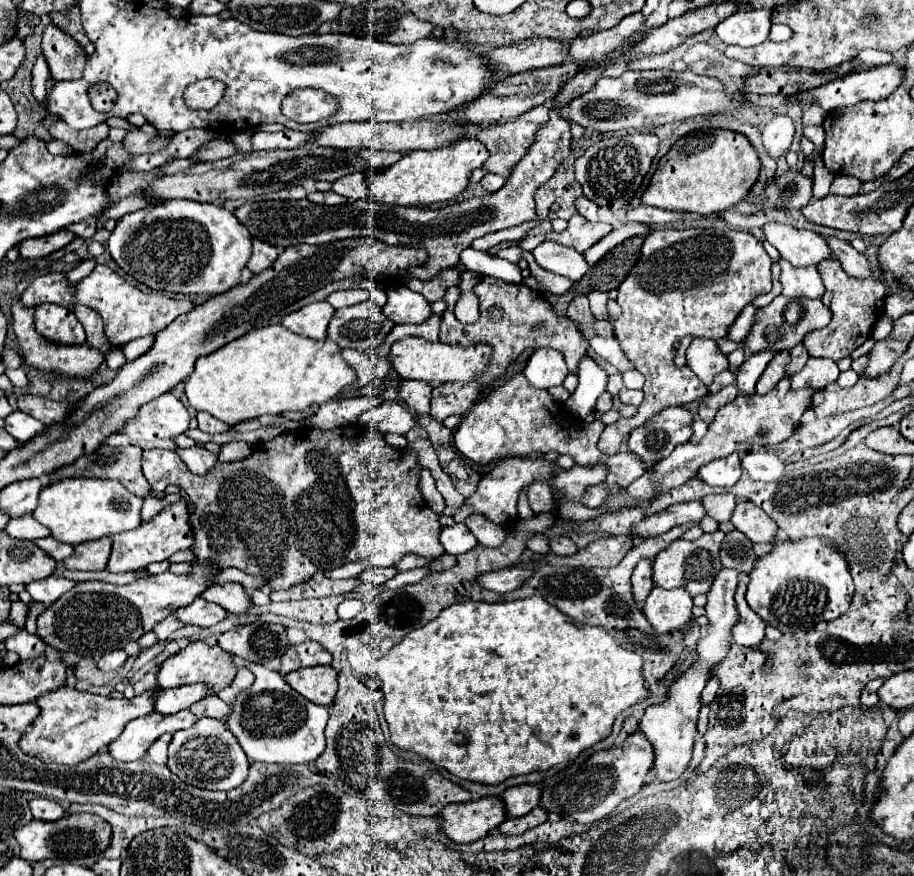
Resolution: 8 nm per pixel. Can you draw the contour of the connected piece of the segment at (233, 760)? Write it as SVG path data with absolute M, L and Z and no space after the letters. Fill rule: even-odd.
M200 718L192 728L178 730L168 748L168 768L186 784L206 790L232 790L248 776L248 760L222 720Z

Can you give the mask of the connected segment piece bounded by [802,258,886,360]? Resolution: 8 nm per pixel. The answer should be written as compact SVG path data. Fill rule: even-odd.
M834 258L824 260L822 264L818 264L818 272L822 276L822 282L824 282L826 290L832 292L832 302L830 302L832 322L826 328L820 328L816 332L808 332L802 338L802 346L806 348L806 352L810 356L840 360L840 358L850 356L852 350L856 350L860 344L864 344L868 340L872 326L876 324L876 320L884 312L884 298L886 298L884 290L886 288L876 278L852 278L852 276L846 276L842 266Z

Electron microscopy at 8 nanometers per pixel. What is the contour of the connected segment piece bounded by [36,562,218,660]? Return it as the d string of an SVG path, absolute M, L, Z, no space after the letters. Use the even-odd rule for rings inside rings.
M194 562L192 564L192 574L188 574L188 576L176 576L172 572L164 572L164 574L140 578L140 580L136 580L132 584L124 584L124 586L116 586L116 584L110 584L110 582L96 582L96 580L94 582L78 582L70 592L64 592L54 604L50 604L38 616L38 620L36 620L38 632L36 634L48 646L52 646L60 652L74 652L78 656L90 656L90 658L98 660L100 656L104 656L104 652L124 648L126 644L136 642L142 634L150 632L160 620L174 614L178 608L188 606L212 582L214 574L218 574L216 568L202 566L202 564Z

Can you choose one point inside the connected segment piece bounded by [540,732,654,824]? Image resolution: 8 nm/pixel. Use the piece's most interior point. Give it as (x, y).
(586, 793)

